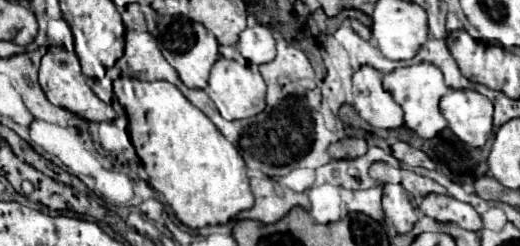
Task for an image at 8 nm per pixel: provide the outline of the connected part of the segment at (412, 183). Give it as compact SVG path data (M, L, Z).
M403 170L403 180L401 184L415 196L427 196L431 192L435 194L447 194L445 188L441 184L437 184L435 180L429 180L429 178L423 178L423 176L417 176L409 170Z

